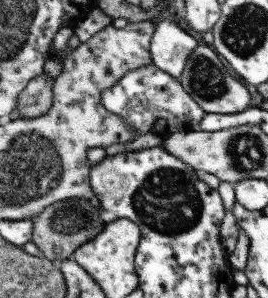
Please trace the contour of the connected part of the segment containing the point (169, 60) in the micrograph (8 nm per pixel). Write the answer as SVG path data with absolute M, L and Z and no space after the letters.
M169 19L153 24L149 40L151 62L169 76L178 79L187 56L193 52L197 42L185 30Z

